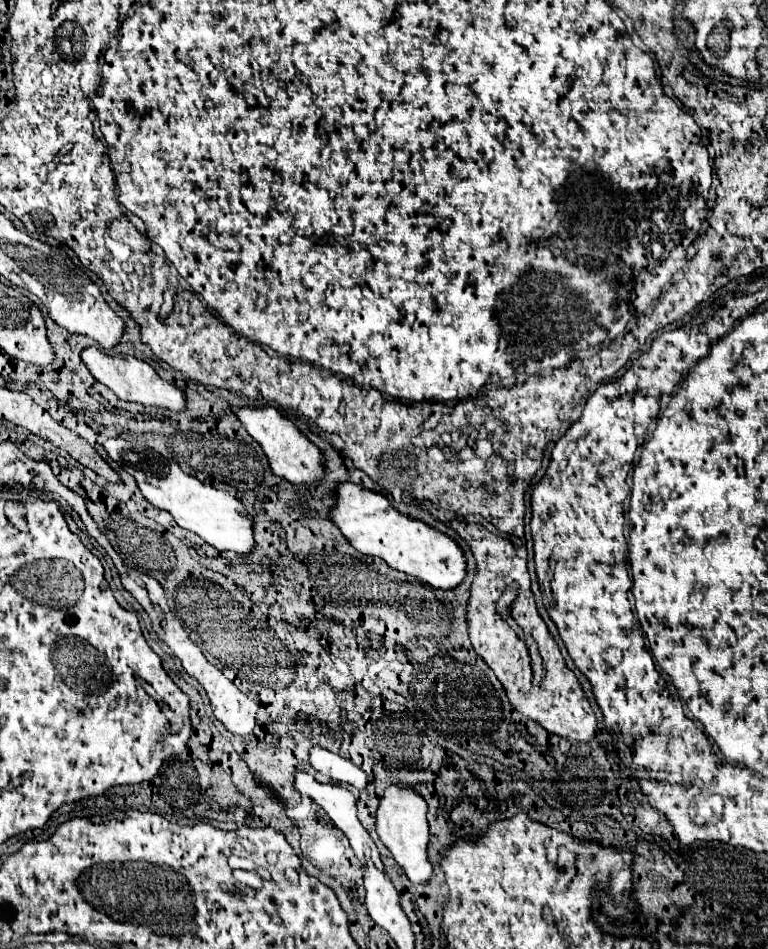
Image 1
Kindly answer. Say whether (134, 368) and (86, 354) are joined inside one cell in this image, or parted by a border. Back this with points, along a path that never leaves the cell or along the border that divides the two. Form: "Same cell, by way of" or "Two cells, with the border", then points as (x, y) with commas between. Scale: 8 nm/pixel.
Same cell, by way of (124, 378)

